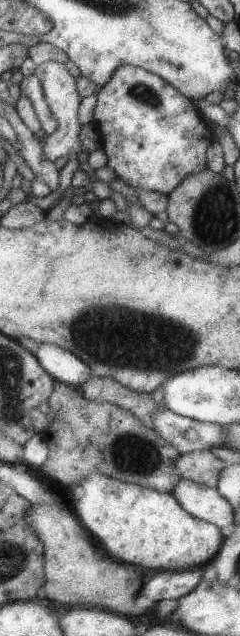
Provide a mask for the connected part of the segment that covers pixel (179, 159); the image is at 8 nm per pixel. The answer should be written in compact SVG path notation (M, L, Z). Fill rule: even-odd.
M119 64L101 86L96 97L91 123L100 137L107 165L132 188L167 195L181 180L206 167L206 149L214 140L207 120L196 110L194 101L150 71Z

